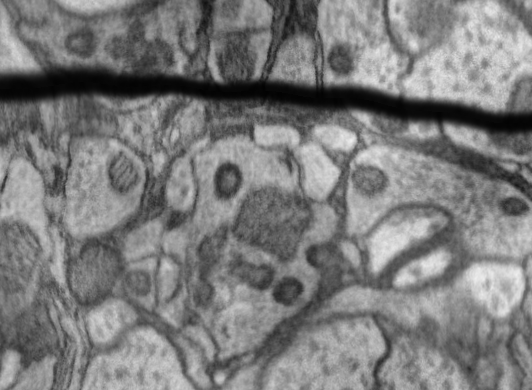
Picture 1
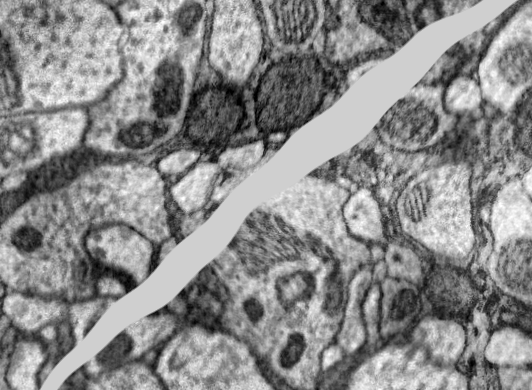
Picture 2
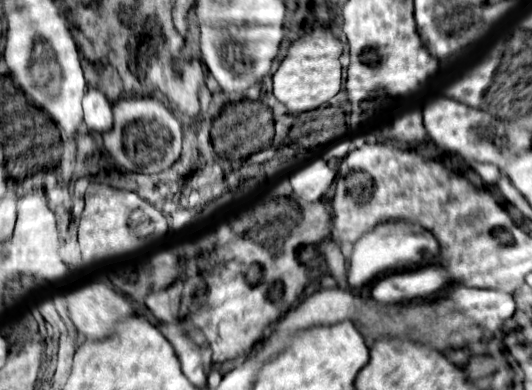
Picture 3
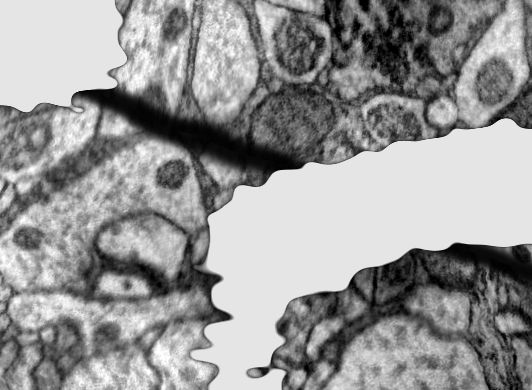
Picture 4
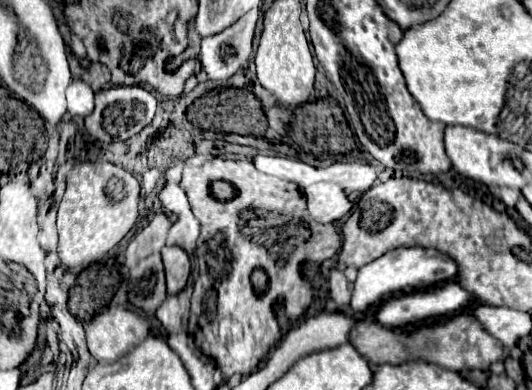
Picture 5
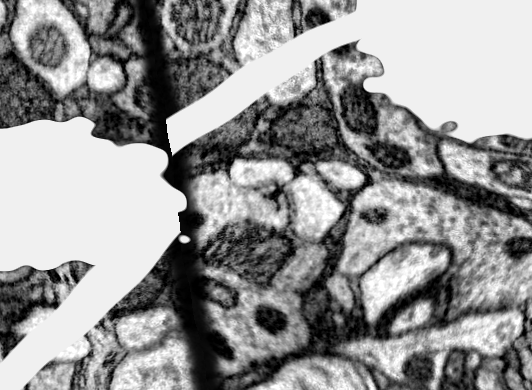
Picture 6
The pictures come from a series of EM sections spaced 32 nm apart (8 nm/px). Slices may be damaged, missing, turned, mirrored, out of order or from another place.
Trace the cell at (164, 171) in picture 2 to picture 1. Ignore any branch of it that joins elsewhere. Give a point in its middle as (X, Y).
(338, 139)

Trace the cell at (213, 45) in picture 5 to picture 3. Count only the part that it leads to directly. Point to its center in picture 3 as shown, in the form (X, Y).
(233, 59)

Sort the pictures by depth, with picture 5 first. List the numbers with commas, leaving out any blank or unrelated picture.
5, 3, 1, 4, 6, 2

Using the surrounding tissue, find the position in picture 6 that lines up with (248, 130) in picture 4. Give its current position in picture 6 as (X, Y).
(258, 115)

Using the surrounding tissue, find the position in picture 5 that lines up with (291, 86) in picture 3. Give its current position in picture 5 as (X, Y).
(272, 67)

